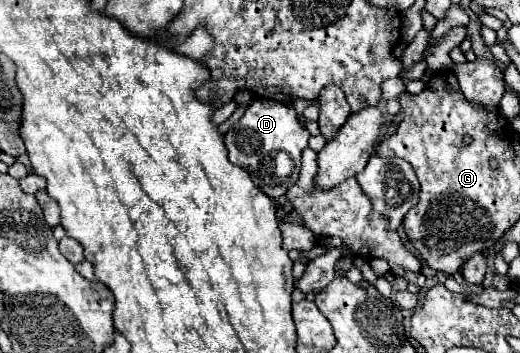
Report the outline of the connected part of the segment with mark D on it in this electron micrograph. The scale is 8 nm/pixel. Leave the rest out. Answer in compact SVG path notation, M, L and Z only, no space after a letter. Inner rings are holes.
M256 100L248 106L248 110L240 118L240 122L226 132L224 142L226 142L228 154L230 154L230 162L246 168L252 174L254 184L266 196L270 196L272 200L278 200L280 196L286 194L286 190L296 182L296 178L300 174L300 154L308 146L308 138L310 138L310 134L300 126L300 122L296 118L296 110L292 106L274 102L274 100ZM278 152L286 152L294 160L294 170L288 178L278 178L278 174L276 174L274 156Z

